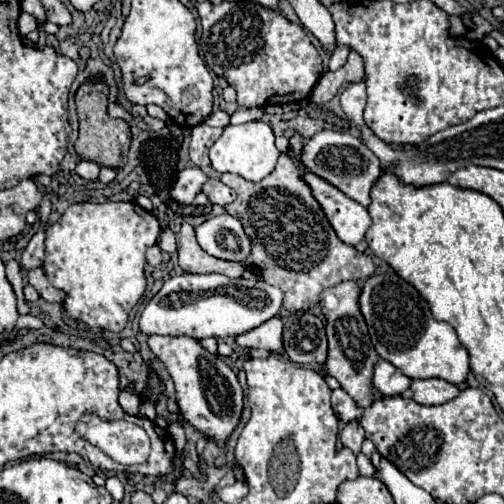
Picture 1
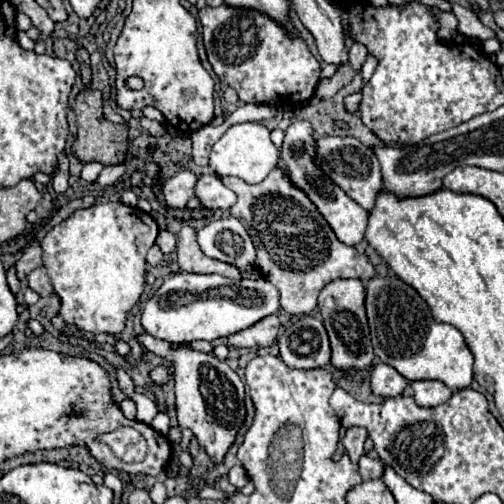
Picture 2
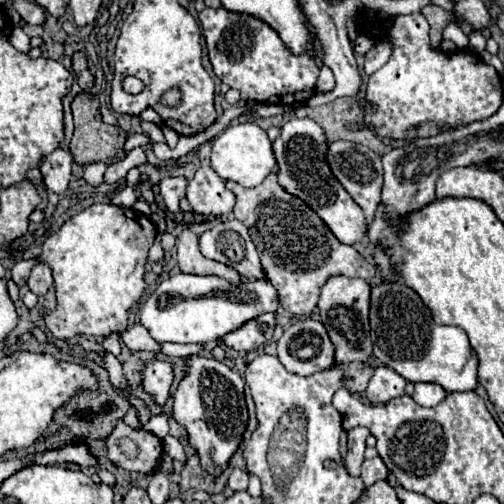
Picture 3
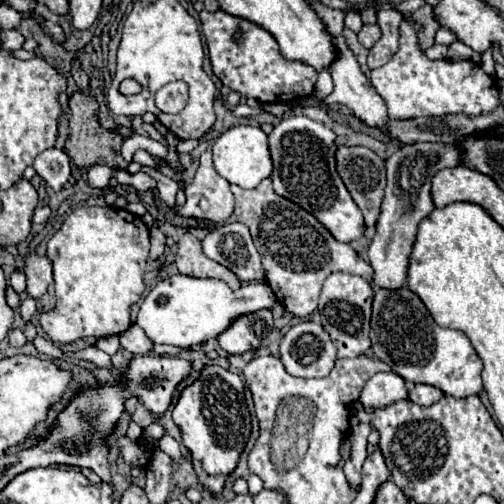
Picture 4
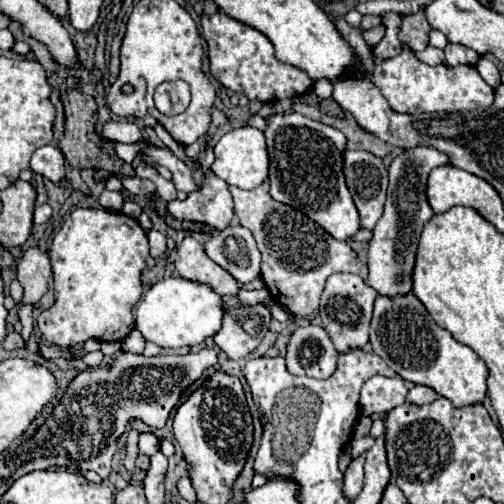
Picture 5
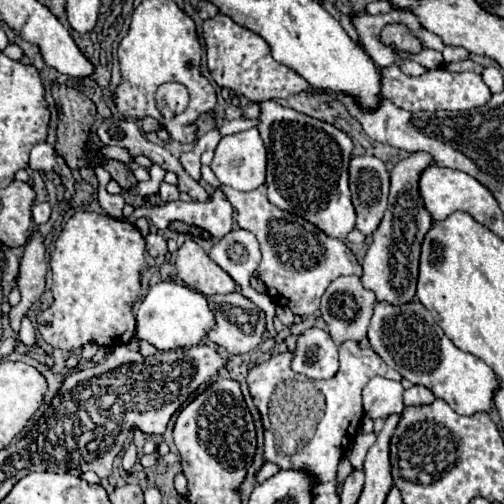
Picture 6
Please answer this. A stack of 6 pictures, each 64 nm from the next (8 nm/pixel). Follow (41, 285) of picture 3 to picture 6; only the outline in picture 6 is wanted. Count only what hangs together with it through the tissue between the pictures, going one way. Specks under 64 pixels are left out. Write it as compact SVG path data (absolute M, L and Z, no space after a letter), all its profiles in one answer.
M36 232L32 240L24 246L24 256L20 258L20 272L18 272L18 288L22 292L22 300L18 306L10 310L10 322L20 322L22 316L28 312L28 308L38 302L38 298L44 294L46 286L46 250L42 236Z

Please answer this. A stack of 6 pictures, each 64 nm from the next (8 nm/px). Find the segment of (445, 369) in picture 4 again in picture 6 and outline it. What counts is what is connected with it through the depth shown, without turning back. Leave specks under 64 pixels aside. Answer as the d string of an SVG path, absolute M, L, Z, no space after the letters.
M420 300L402 306L376 302L372 324L368 328L368 342L372 350L402 378L426 386L458 414L488 412L492 408L494 392L500 386L496 374L480 358L456 348Z

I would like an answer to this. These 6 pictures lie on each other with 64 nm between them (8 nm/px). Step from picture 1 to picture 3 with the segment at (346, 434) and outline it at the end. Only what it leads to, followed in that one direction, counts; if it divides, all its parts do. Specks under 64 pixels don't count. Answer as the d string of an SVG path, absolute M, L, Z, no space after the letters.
M360 428L348 432L348 456L344 460L348 472L352 476L360 476L360 466L364 462L364 448L366 448L366 438L370 432L360 432Z

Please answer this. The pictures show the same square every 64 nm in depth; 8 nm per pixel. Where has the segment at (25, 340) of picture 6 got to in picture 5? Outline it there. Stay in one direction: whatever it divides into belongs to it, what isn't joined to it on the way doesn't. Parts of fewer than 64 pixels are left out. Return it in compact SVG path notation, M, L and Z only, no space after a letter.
M22 304L20 306L20 322L22 322L22 336L24 340L30 338L32 334L32 312L34 312L34 306L32 304Z

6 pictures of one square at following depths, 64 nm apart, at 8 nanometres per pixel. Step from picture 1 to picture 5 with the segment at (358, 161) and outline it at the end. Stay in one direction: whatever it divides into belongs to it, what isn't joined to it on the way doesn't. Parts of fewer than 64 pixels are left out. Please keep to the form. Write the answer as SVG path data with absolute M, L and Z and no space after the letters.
M346 150L342 172L360 212L362 228L374 230L384 210L388 186L388 172L382 158L366 150Z

